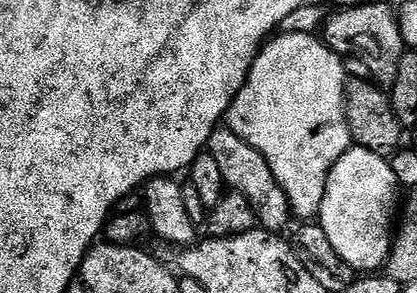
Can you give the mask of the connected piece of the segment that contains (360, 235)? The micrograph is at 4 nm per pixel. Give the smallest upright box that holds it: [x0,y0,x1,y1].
[317,146,399,274]

